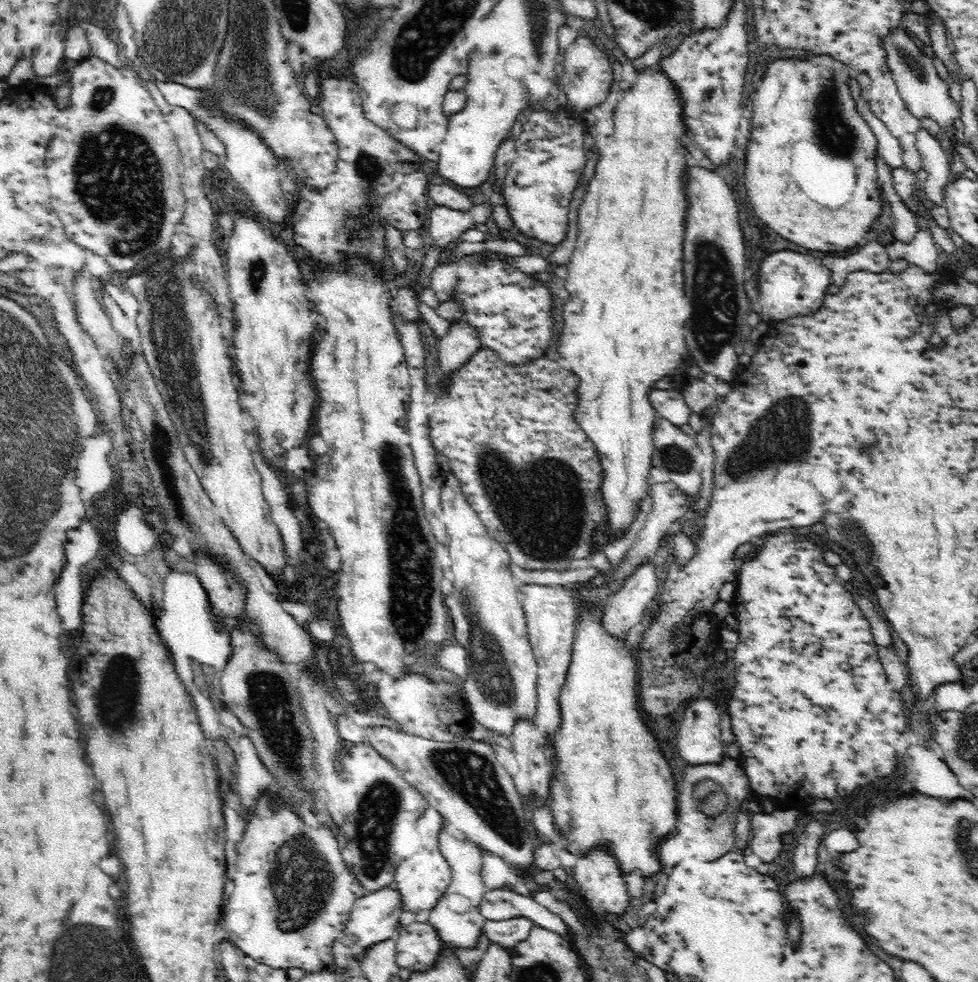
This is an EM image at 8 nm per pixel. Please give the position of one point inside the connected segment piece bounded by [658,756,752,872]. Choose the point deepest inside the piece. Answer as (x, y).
(710, 796)

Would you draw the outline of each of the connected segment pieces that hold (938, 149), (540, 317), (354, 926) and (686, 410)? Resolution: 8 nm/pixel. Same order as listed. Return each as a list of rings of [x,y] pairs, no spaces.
[[[922,129],[916,140],[916,149],[921,156],[922,169],[928,172],[928,180],[923,182],[923,193],[932,206],[944,205],[945,188],[956,177],[950,170],[951,161],[942,148],[939,140],[933,138],[925,129]]]
[[[504,262],[480,264],[472,268],[476,272],[476,280],[480,284],[458,284],[458,292],[454,300],[466,302],[466,310],[478,310],[478,314],[470,314],[466,323],[479,334],[481,344],[488,350],[496,352],[507,364],[522,364],[544,356],[544,348],[548,348],[548,340],[552,340],[552,294],[546,286],[534,280],[528,273],[514,269]]]
[[[386,887],[379,891],[374,891],[368,895],[357,898],[354,908],[352,908],[351,917],[349,923],[346,925],[344,936],[341,938],[342,952],[346,956],[362,956],[364,950],[370,946],[370,944],[377,945],[382,941],[390,939],[392,942],[396,942],[397,928],[400,926],[400,913],[403,912],[403,902],[400,893],[394,888]]]
[[[652,389],[649,392],[649,399],[658,417],[665,418],[678,426],[688,424],[692,412],[678,390]]]

